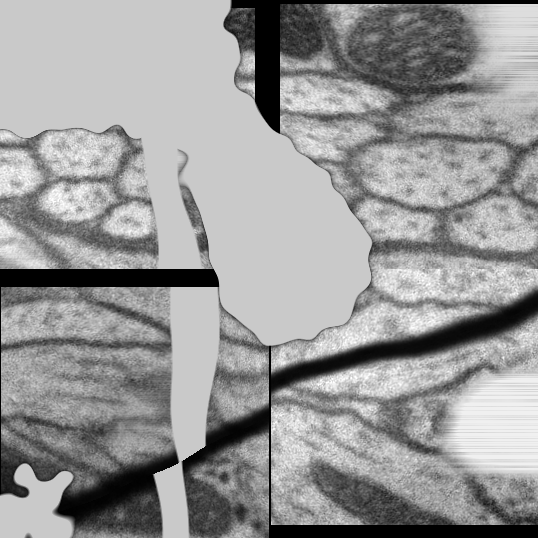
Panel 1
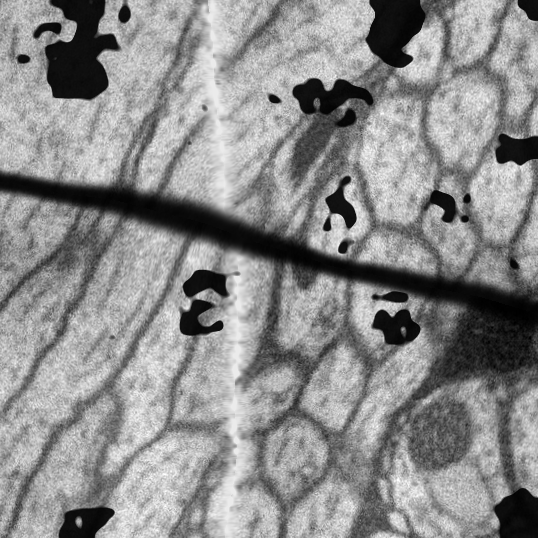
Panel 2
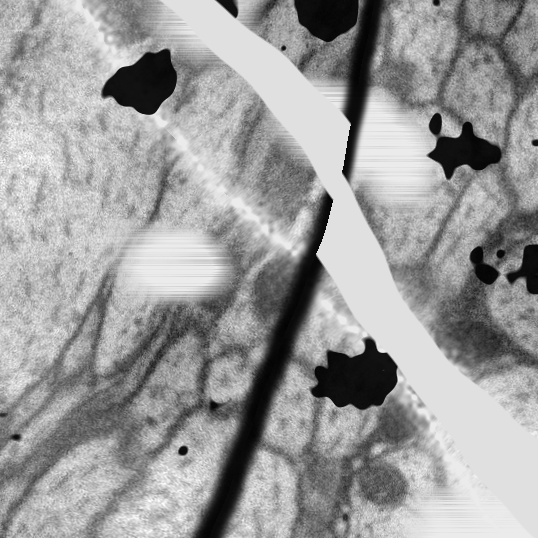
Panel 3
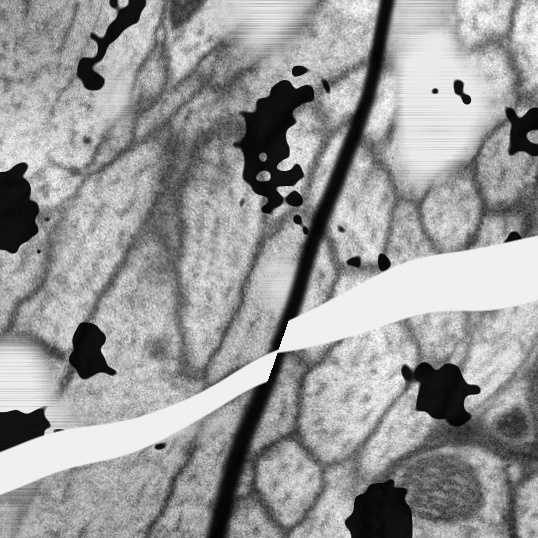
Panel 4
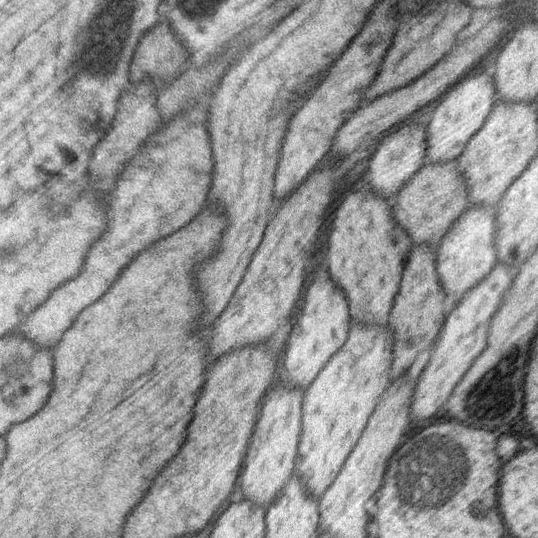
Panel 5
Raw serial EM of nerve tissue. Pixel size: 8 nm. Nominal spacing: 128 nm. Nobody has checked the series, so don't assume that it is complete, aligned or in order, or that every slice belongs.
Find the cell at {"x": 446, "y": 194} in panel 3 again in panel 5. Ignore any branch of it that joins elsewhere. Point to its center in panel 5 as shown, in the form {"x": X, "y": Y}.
{"x": 337, "y": 408}

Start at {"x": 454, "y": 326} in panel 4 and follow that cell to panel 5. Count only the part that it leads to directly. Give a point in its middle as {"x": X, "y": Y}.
{"x": 419, "y": 315}

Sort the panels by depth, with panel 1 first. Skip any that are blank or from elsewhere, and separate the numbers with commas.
1, 5, 4, 2, 3

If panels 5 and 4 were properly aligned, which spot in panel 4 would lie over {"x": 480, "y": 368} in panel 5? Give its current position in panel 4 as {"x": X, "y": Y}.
{"x": 497, "y": 395}

